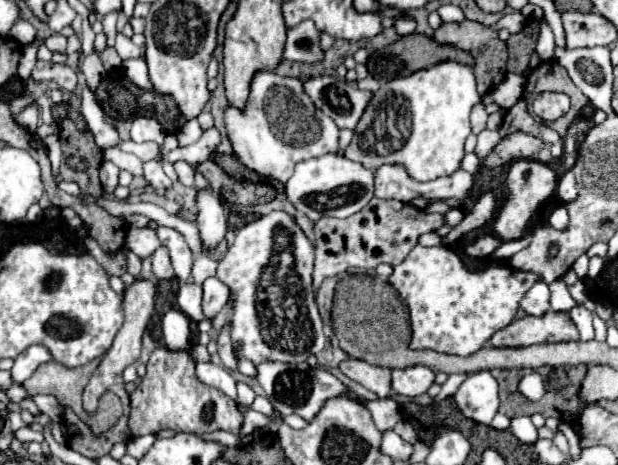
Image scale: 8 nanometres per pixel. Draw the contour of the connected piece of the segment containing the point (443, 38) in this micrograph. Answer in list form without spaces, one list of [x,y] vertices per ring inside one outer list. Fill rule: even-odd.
[[[464,20],[464,22],[450,22],[450,24],[442,24],[436,32],[434,32],[434,40],[438,44],[452,44],[456,48],[468,50],[472,52],[476,64],[474,64],[474,74],[476,74],[476,82],[478,82],[478,92],[486,94],[492,88],[498,86],[498,82],[506,76],[506,60],[508,60],[508,52],[506,52],[506,44],[498,38],[498,32],[490,26],[484,26],[480,22],[472,22],[472,20]]]

